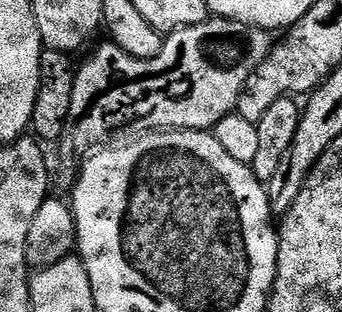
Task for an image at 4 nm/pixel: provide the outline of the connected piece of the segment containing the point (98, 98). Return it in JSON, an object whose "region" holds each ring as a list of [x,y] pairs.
{"region":[[[210,16],[209,20],[186,29],[174,29],[164,38],[159,55],[151,59],[137,59],[127,55],[118,45],[101,45],[77,69],[75,87],[71,91],[69,124],[65,126],[64,145],[61,157],[73,161],[80,153],[96,150],[97,135],[109,137],[129,121],[129,112],[137,101],[137,117],[145,127],[162,129],[200,129],[213,131],[223,118],[237,107],[239,95],[245,89],[247,79],[267,59],[275,44],[270,30],[260,29],[235,19]]]}

